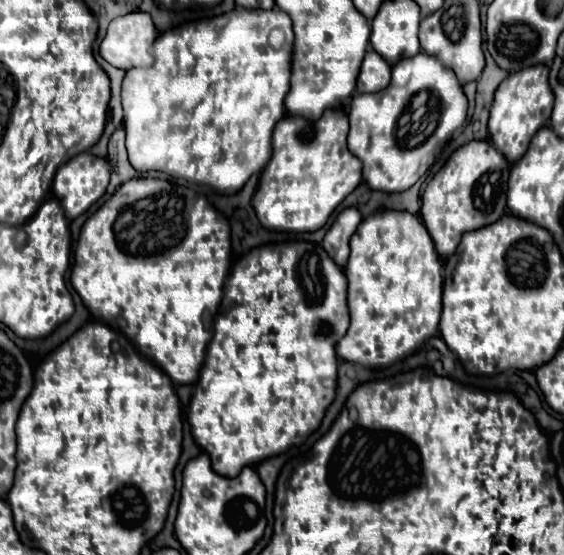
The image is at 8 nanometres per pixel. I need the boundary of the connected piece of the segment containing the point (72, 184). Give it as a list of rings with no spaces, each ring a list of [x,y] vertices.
[[[81,153],[57,169],[53,191],[67,215],[75,219],[85,213],[109,185],[109,163],[91,153]]]

